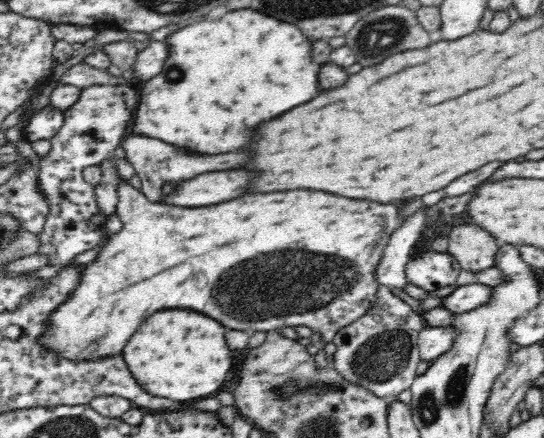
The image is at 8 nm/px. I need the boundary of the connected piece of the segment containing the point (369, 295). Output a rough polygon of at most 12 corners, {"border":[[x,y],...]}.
{"border":[[307,189],[123,223],[42,337],[119,353],[181,307],[239,331],[363,317],[393,203]]}

